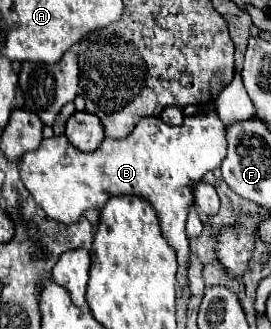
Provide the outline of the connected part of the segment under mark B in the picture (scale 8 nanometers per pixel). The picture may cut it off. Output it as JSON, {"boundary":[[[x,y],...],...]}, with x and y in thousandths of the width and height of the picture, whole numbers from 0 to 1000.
{"boundary":[[[768,340],[768,347],[731,347],[731,353],[686,353],[672,383],[620,383],[598,371],[598,359],[517,365],[480,413],[465,413],[450,426],[384,419],[376,444],[362,444],[354,462],[295,462],[288,450],[273,450],[258,438],[244,407],[162,419],[140,456],[96,462],[81,474],[74,535],[81,535],[89,565],[111,578],[125,608],[162,632],[162,644],[229,681],[280,675],[310,650],[310,638],[325,638],[339,626],[376,632],[406,596],[502,590],[502,596],[554,608],[583,644],[605,717],[620,723],[620,736],[642,748],[642,760],[657,772],[657,802],[664,802],[657,888],[664,888],[672,869],[694,863],[686,796],[701,784],[701,742],[686,723],[686,663],[694,663],[694,632],[716,614],[708,571],[731,547],[745,547],[745,535],[768,517],[804,511],[827,480],[834,480],[834,389],[790,340]]]}

